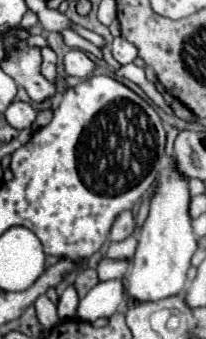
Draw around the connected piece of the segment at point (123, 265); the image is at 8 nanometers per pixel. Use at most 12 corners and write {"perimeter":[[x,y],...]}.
{"perimeter":[[101,258],[97,264],[99,280],[123,278],[129,260]]}

